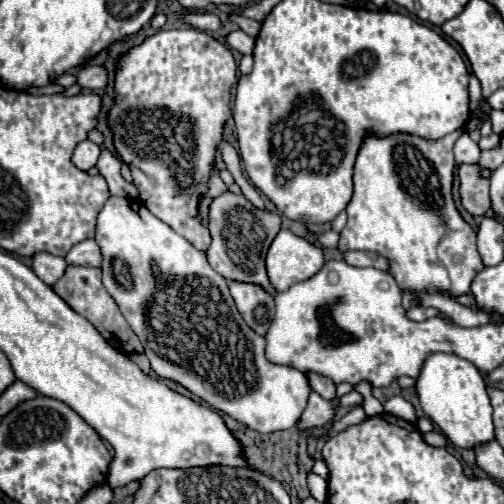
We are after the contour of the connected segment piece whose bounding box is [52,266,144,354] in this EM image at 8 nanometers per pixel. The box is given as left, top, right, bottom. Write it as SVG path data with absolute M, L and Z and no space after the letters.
M68 266L64 276L52 284L52 290L80 316L84 316L88 322L94 324L94 328L104 336L104 340L114 346L116 350L124 352L124 354L134 354L134 352L142 352L142 344L138 340L138 336L132 332L132 328L128 326L128 322L124 320L124 316L120 314L116 302L110 298L110 294L104 290L102 286L102 270L100 268L82 268L82 266Z

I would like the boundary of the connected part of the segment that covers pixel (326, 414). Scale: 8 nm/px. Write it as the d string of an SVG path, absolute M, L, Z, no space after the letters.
M310 392L310 398L308 398L308 406L300 418L300 428L306 430L306 428L314 428L314 426L324 426L332 420L334 416L334 410L336 410L336 404L338 400L322 400L322 396L318 396L316 392Z

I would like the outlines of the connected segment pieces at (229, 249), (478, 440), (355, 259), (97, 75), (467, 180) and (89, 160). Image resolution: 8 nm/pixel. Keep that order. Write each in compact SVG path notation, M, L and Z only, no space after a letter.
M226 192L218 198L214 198L214 202L210 206L208 228L212 234L212 244L206 254L210 266L218 274L222 274L226 280L258 284L264 290L268 290L272 296L276 296L276 290L272 288L272 284L266 276L264 258L268 252L268 246L272 244L274 236L280 230L280 216L276 216L272 212L258 210L244 196L236 196L232 192Z
M432 352L416 380L416 394L424 414L450 438L454 446L474 448L494 440L492 406L482 380L482 372L468 360L454 354Z
M344 252L344 262L348 262L350 266L372 266L372 268L378 268L378 270L384 270L388 272L388 262L380 256L380 254L374 254L374 252Z
M86 66L78 70L76 84L84 90L100 90L106 86L106 70L102 66Z
M462 164L458 168L460 176L460 196L462 196L462 206L472 214L472 216L484 216L490 210L490 192L488 192L488 178L482 178L478 174L476 166Z
M84 140L80 142L74 152L72 152L72 164L78 168L78 170L90 170L96 166L96 160L100 156L100 146L90 142L90 140Z

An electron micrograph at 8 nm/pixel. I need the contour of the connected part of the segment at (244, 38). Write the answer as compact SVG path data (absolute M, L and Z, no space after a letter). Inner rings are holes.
M234 30L232 34L228 34L228 44L234 50L238 50L240 54L250 54L254 50L254 40L248 34L244 34L242 30Z

